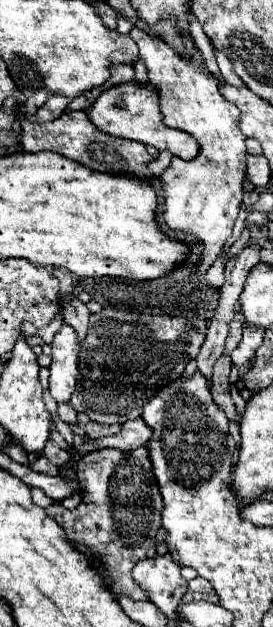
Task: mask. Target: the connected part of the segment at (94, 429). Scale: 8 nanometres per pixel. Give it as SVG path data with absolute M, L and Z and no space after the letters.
M78 415L78 423L86 423L86 433L94 439L100 439L100 437L106 437L106 435L112 435L112 433L118 433L120 431L120 425L104 425L104 423L96 423L92 419L88 419L86 415Z

